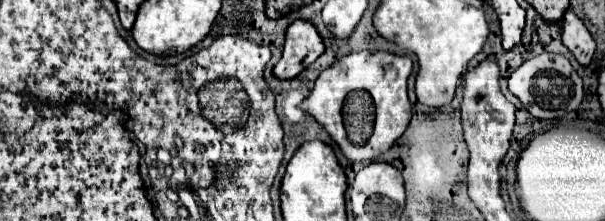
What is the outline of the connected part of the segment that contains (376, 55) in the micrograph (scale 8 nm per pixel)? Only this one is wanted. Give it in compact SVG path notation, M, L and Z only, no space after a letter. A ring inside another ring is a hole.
M370 49L350 53L342 59L338 59L334 65L330 65L328 69L324 69L318 75L310 97L304 99L304 103L302 103L302 109L308 111L328 131L328 135L338 143L338 147L346 159L370 161L370 159L376 159L378 155L382 155L384 151L388 151L394 145L394 141L406 131L406 127L410 123L412 107L410 107L410 101L406 95L406 81L410 77L410 73L412 73L412 61L408 57L392 55L386 51L370 51ZM356 89L368 91L376 105L374 133L364 145L352 145L348 141L344 125L342 125L344 97Z

